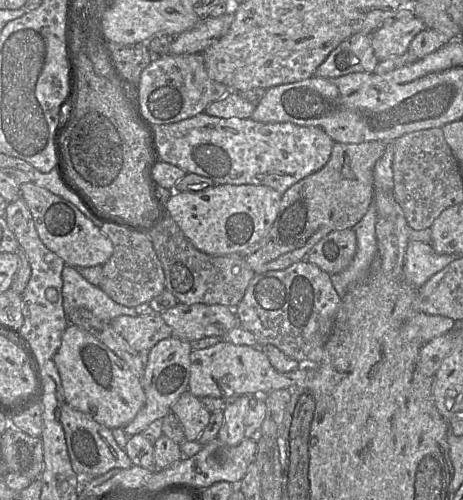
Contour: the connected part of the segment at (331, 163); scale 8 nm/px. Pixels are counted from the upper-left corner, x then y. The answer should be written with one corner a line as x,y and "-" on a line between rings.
334,142
328,162
318,171
299,180
283,194
275,222
267,234
242,255
256,274
271,270
284,270
306,258
307,252
325,235
337,229
353,228
367,212
374,194
374,167
383,155
387,142
362,143

